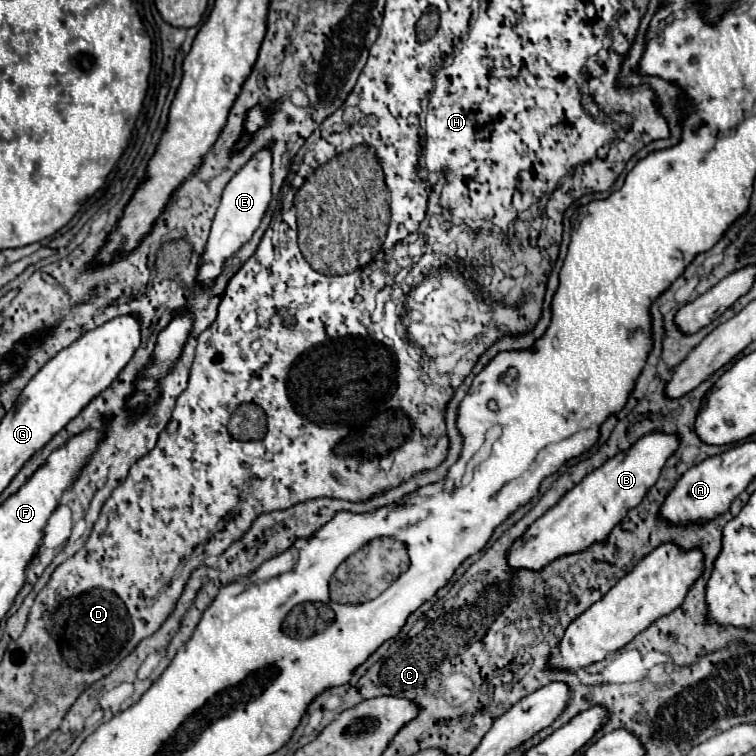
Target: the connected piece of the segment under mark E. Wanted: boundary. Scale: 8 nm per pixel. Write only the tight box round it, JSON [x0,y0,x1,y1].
[198,149,272,285]

